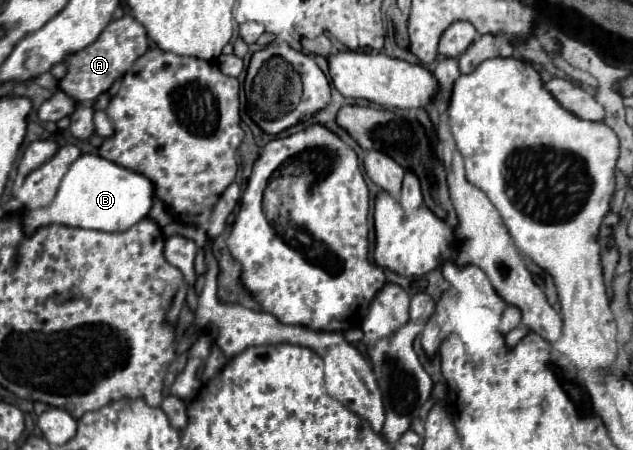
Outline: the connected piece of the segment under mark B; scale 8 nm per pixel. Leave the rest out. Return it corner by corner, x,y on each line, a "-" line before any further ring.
80,155
64,175
54,201
48,207
38,211
28,211
26,227
36,229
40,225
68,225
80,229
98,229
98,231
126,231
148,215
152,209
154,193
152,183
126,167
120,167
100,155

